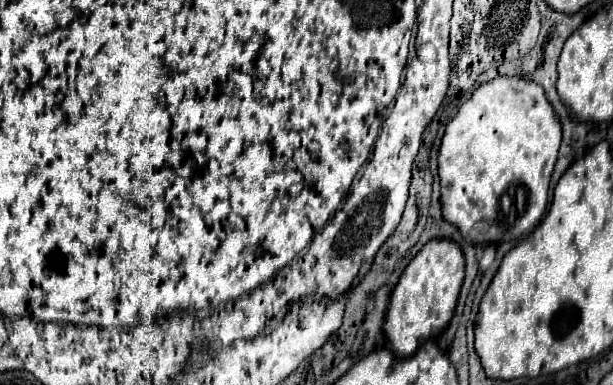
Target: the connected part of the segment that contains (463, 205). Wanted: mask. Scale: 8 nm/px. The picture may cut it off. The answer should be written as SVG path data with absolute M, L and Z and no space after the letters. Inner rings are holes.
M498 76L474 90L468 102L446 126L438 154L442 214L454 224L466 242L500 244L518 240L536 228L548 206L548 184L558 158L562 126L544 96L544 88L518 76Z

